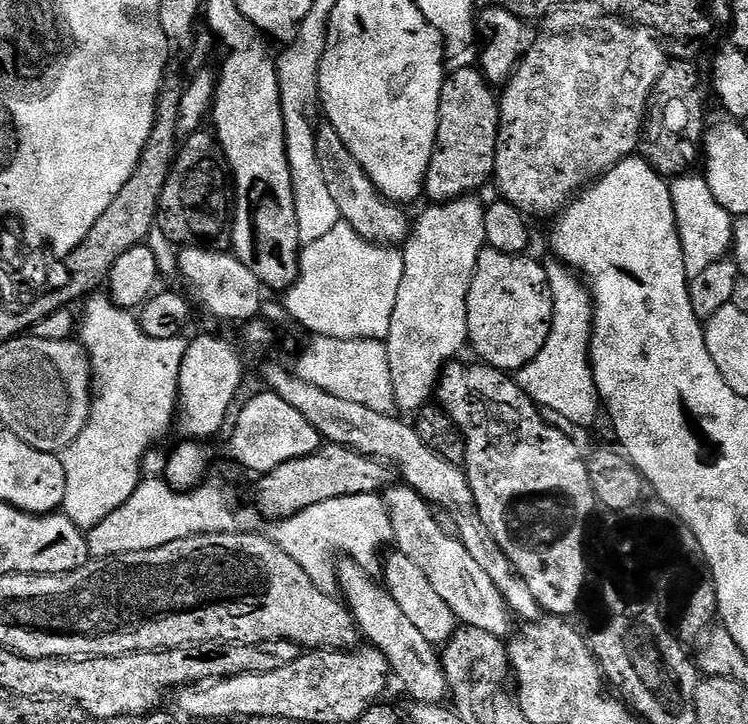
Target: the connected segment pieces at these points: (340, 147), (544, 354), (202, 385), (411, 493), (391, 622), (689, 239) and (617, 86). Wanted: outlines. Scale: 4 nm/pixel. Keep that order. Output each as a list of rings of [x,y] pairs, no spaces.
[[[317,123],[315,129],[318,164],[322,166],[322,174],[326,177],[326,184],[330,186],[334,202],[338,202],[341,221],[345,225],[348,223],[352,227],[349,229],[355,235],[371,240],[374,244],[403,245],[410,235],[410,216],[408,220],[407,214],[404,213],[407,211],[395,200],[390,200],[380,193],[378,186],[358,162],[358,158],[354,158],[354,154],[346,150],[346,142],[342,142],[342,137],[332,124]]]
[[[555,262],[556,264],[549,263],[547,265],[548,270],[548,281],[550,282],[550,290],[556,297],[556,313],[552,319],[552,329],[550,334],[546,338],[546,346],[542,346],[542,350],[538,350],[538,358],[534,358],[534,362],[530,362],[527,366],[520,369],[519,372],[515,373],[514,379],[524,393],[536,403],[541,409],[547,410],[549,408],[552,412],[545,411],[543,413],[544,420],[550,425],[554,426],[558,430],[562,430],[562,434],[566,434],[566,438],[573,440],[576,445],[582,450],[587,449],[588,444],[588,432],[584,428],[588,428],[592,423],[595,422],[599,416],[602,416],[602,401],[600,398],[600,391],[596,389],[596,383],[592,377],[592,319],[594,317],[594,299],[593,294],[590,291],[589,285],[585,283],[583,279],[573,269],[569,268],[567,264],[563,262]]]
[[[200,336],[197,338],[193,344],[189,343],[187,347],[184,349],[184,361],[182,362],[182,366],[180,367],[180,395],[178,402],[178,428],[180,424],[180,428],[185,432],[185,437],[191,438],[196,442],[204,442],[207,441],[207,436],[212,436],[216,431],[219,430],[220,427],[223,426],[224,423],[228,420],[228,407],[231,406],[232,403],[236,400],[236,395],[240,392],[240,387],[244,384],[244,360],[240,357],[240,352],[235,348],[234,345],[231,344],[228,340],[223,340],[220,336]]]
[[[407,483],[398,484],[389,487],[382,496],[390,514],[395,547],[406,554],[410,562],[418,562],[418,566],[422,566],[422,572],[430,578],[435,590],[452,608],[461,625],[486,630],[501,638],[507,637],[514,616],[490,574],[474,562],[470,550],[466,550],[459,538],[438,524],[433,505],[423,500]]]
[[[344,558],[338,564],[338,588],[346,601],[347,607],[356,618],[357,629],[369,645],[379,648],[388,658],[390,672],[400,679],[400,684],[413,697],[417,704],[443,703],[447,696],[448,679],[443,661],[437,647],[426,640],[420,631],[406,618],[406,613],[394,602],[387,587],[375,584],[368,577],[369,569],[356,563],[351,558]]]
[[[685,174],[671,181],[672,201],[676,211],[676,225],[680,241],[684,244],[684,261],[689,277],[702,274],[714,262],[725,259],[732,247],[732,213],[728,212],[714,198],[707,179],[703,175]]]
[[[556,10],[551,13],[550,20],[554,23],[549,26],[548,32],[537,35],[528,47],[524,57],[516,66],[512,79],[503,85],[500,101],[500,137],[496,147],[496,175],[494,184],[500,187],[499,195],[509,200],[519,212],[529,218],[535,216],[555,217],[572,203],[574,197],[583,192],[589,184],[600,179],[618,162],[633,155],[641,147],[642,129],[648,110],[648,100],[652,96],[658,78],[664,73],[666,59],[661,37],[651,28],[639,27],[615,14],[596,14],[600,16],[587,16],[584,12],[568,12],[569,10]]]

